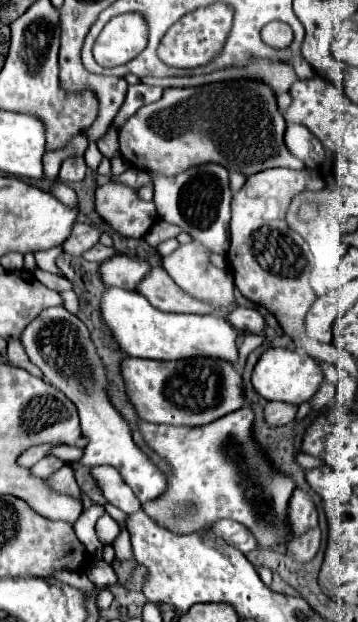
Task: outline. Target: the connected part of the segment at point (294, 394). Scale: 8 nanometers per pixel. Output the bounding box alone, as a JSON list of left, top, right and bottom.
[251,348,323,406]

